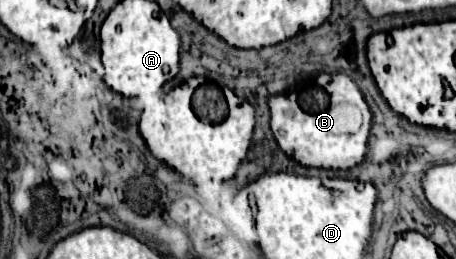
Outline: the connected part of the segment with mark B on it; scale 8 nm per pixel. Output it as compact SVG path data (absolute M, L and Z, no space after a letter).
M321 74L317 84L273 94L269 96L269 112L279 148L301 166L349 170L367 152L371 112L357 84L345 74Z

